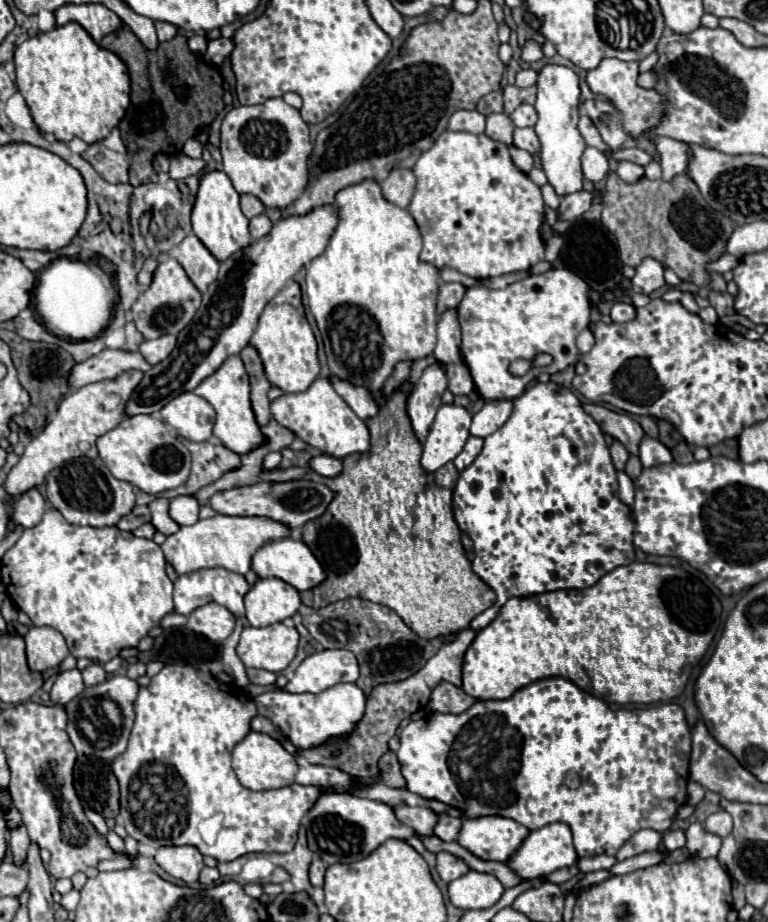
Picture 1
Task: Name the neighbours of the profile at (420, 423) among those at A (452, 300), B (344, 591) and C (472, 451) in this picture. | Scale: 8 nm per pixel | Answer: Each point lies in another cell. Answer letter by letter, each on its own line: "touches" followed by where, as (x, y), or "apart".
A: apart
B: touches (411, 421)
C: apart

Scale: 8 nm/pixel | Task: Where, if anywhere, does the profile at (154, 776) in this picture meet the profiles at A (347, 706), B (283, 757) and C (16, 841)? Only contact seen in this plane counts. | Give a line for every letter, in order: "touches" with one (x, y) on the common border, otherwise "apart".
A: touches (255, 706)
B: touches (238, 778)
C: apart

